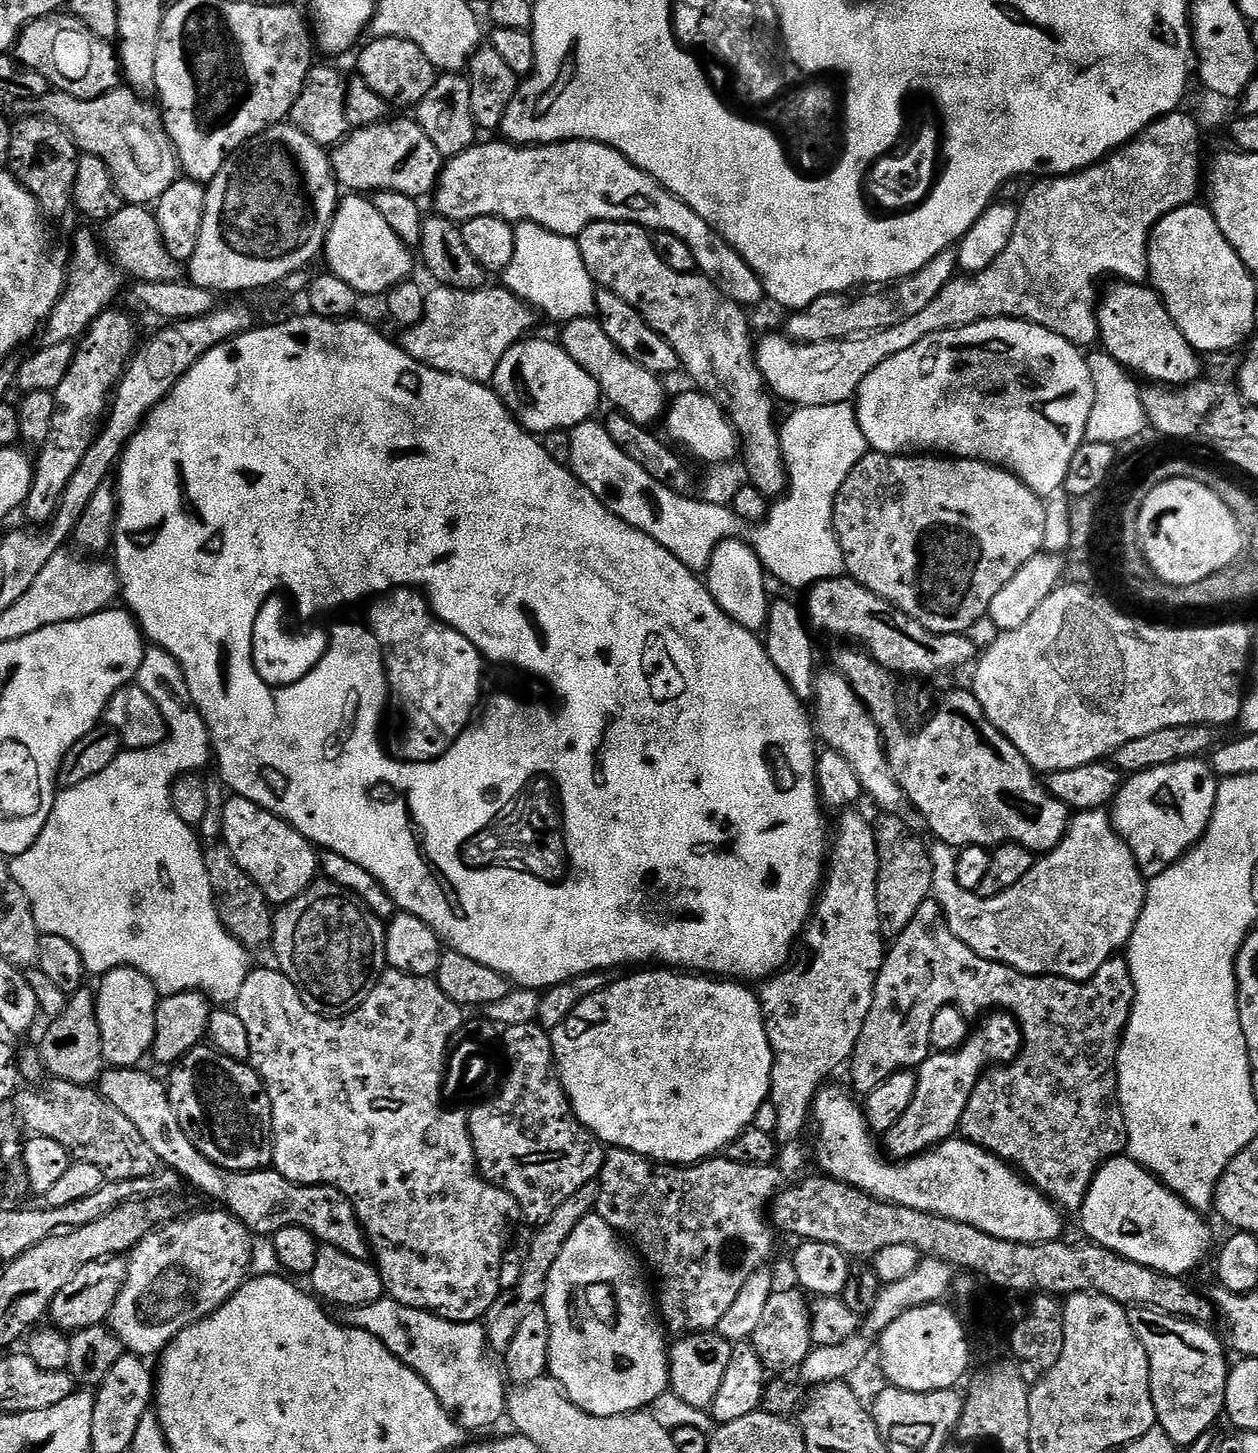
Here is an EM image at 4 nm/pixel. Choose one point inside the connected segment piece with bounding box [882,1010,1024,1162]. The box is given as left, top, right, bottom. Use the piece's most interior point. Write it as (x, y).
(945, 1082)

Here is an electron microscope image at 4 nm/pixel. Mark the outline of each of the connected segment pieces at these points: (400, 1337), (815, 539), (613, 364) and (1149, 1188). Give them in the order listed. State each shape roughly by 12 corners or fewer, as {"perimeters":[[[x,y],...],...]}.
{"perimeters":[[[391,1298],[345,1311],[461,1428],[505,1419],[483,1323]],[[851,403],[779,425],[788,491],[751,529],[765,573],[845,575],[834,502],[870,449]],[[599,319],[559,329],[561,348],[617,413],[665,415],[661,377],[630,362]],[[1127,1154],[1100,1166],[1078,1219],[1091,1243],[1187,1277],[1205,1217]]]}

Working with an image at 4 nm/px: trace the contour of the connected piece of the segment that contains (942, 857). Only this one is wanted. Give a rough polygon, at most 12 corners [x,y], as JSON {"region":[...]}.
{"region":[[1107,811],[1005,892],[932,896],[974,954],[1089,980],[1127,945],[1146,880]]}

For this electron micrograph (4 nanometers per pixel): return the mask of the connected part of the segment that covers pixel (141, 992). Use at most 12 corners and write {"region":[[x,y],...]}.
{"region":[[136,968],[99,977],[108,1068],[149,1059],[158,993]]}

